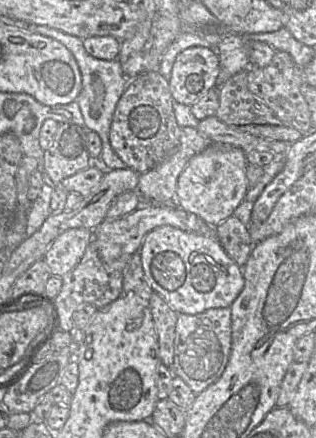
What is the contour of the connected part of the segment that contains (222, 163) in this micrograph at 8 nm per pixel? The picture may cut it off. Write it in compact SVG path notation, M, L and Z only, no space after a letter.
M231 145L208 146L189 161L178 177L174 202L212 227L232 217L248 190L246 153Z

